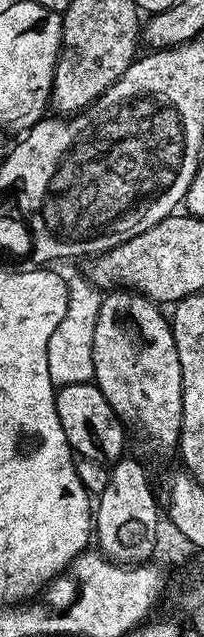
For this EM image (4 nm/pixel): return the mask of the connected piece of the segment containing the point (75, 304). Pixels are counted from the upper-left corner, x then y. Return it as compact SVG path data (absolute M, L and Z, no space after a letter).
M68 275L67 313L51 334L47 346L47 370L50 371L51 382L55 388L63 385L88 384L94 376L94 336L95 322L98 321L99 310L104 300L102 291L85 275Z

